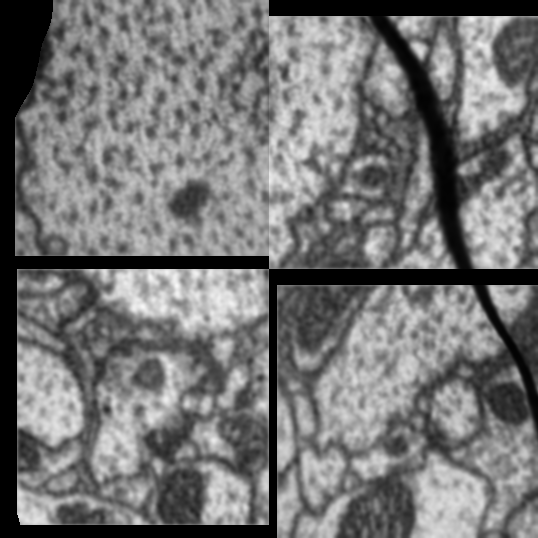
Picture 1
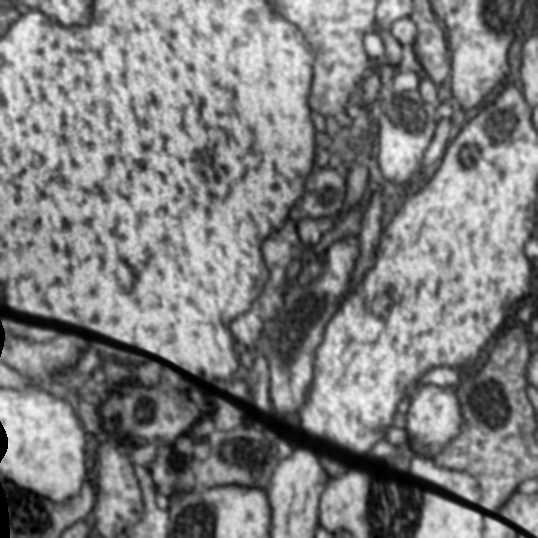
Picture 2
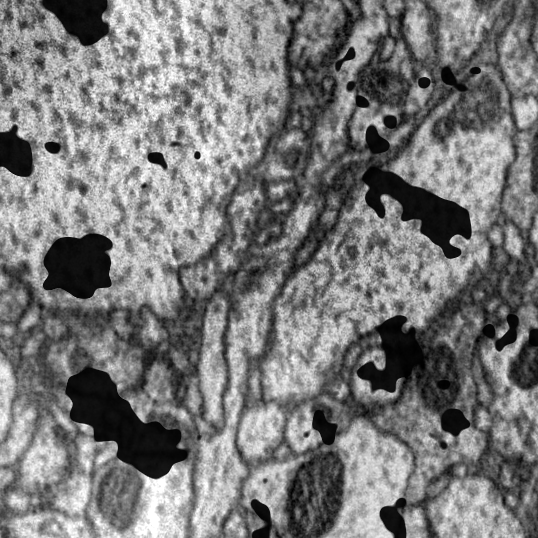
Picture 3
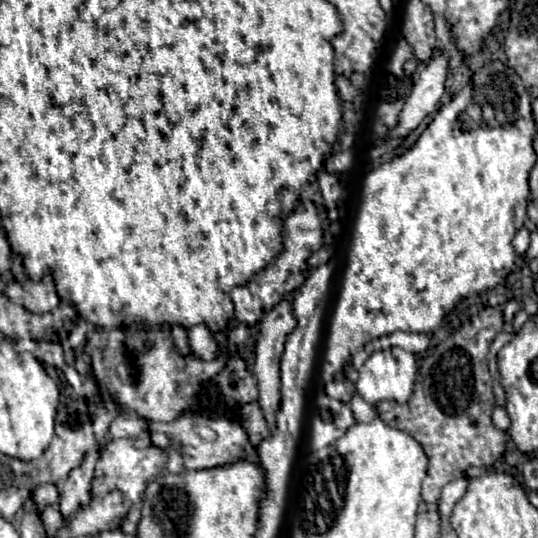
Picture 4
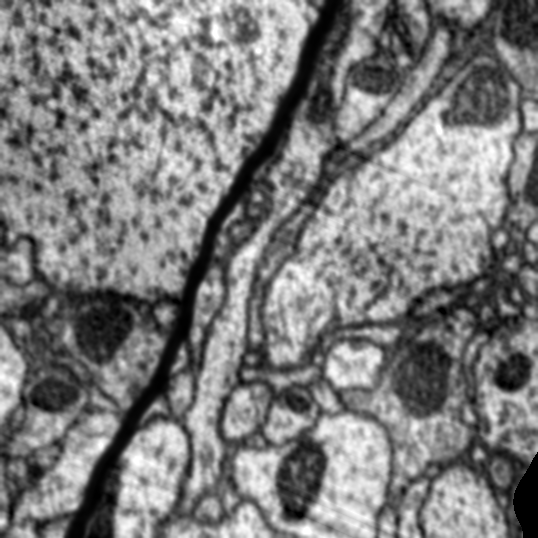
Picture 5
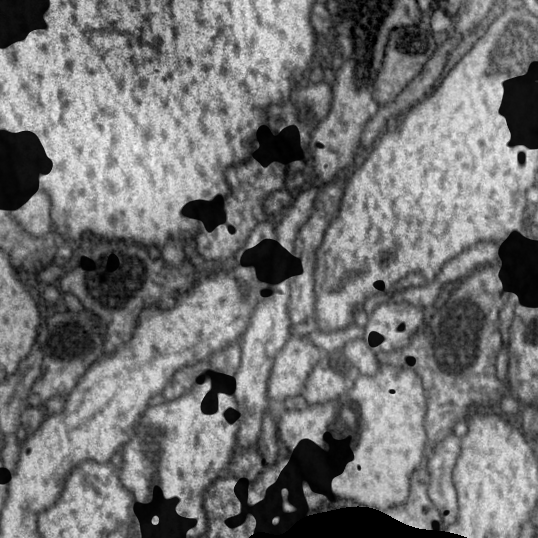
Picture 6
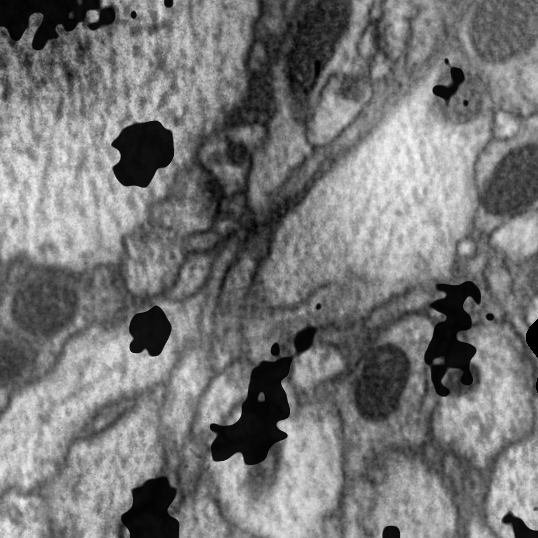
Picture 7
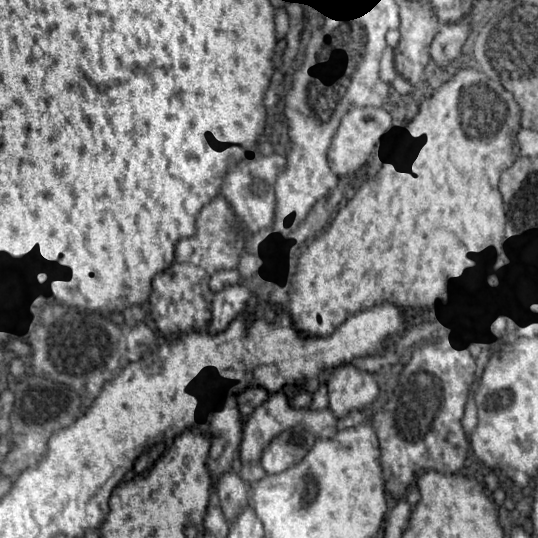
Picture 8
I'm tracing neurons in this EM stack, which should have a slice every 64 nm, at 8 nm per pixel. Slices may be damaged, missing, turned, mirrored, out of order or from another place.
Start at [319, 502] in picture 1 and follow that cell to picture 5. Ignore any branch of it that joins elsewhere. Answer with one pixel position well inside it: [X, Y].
[246, 410]

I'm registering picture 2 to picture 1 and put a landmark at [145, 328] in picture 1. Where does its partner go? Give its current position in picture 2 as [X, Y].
[134, 372]

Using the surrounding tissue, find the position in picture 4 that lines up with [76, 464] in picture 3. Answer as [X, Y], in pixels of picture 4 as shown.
[120, 483]

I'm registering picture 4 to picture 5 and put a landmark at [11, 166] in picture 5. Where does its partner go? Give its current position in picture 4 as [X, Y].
[31, 191]

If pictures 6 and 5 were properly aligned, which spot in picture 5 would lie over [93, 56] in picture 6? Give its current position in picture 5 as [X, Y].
[85, 105]

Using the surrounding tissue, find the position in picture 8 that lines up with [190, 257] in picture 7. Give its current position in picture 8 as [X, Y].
[220, 294]

